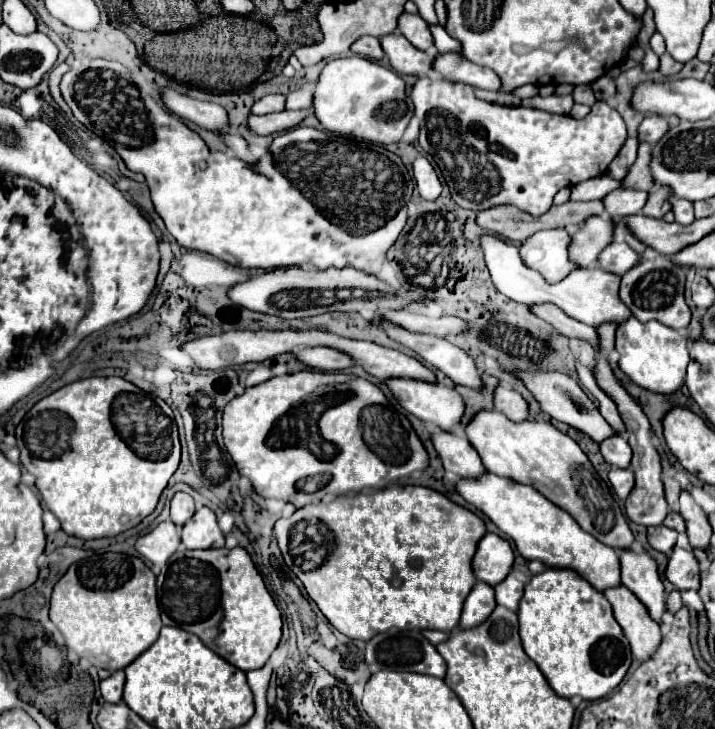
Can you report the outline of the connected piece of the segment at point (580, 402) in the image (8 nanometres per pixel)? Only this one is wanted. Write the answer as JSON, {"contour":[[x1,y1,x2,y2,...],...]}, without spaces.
{"contour":[[515,373,515,375,525,381,527,389,535,395,535,399,541,405,541,409,549,417,587,433,597,443,601,443,603,439,613,435,613,429,599,415,599,409,595,407,595,403,585,395,585,391,579,387,579,383,575,379,571,379,569,375,563,375,563,373,535,373,535,375,531,375,531,373]]}

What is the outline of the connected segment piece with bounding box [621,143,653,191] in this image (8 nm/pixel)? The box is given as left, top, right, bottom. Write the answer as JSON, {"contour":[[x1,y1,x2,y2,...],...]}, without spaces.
{"contour":[[641,143,637,161,629,169,627,177,621,181,621,189,637,189,637,191,653,189,653,179,649,173,649,159,651,159,651,145]]}

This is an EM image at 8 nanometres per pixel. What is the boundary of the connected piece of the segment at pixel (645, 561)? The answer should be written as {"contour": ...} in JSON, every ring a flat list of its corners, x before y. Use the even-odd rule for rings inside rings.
{"contour":[[623,551,621,553,621,581,641,603,645,603,653,621,661,623,665,607,665,589,657,571,657,563,647,553]]}

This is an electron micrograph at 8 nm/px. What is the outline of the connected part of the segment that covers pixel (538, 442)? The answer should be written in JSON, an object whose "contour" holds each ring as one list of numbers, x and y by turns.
{"contour":[[479,411,465,427,465,433,481,455,487,471,535,487,545,499,567,511,583,531,613,547,617,553,633,547,635,537,615,497,607,483,597,475,587,455,569,435,561,433,547,421,513,423,497,411]]}

